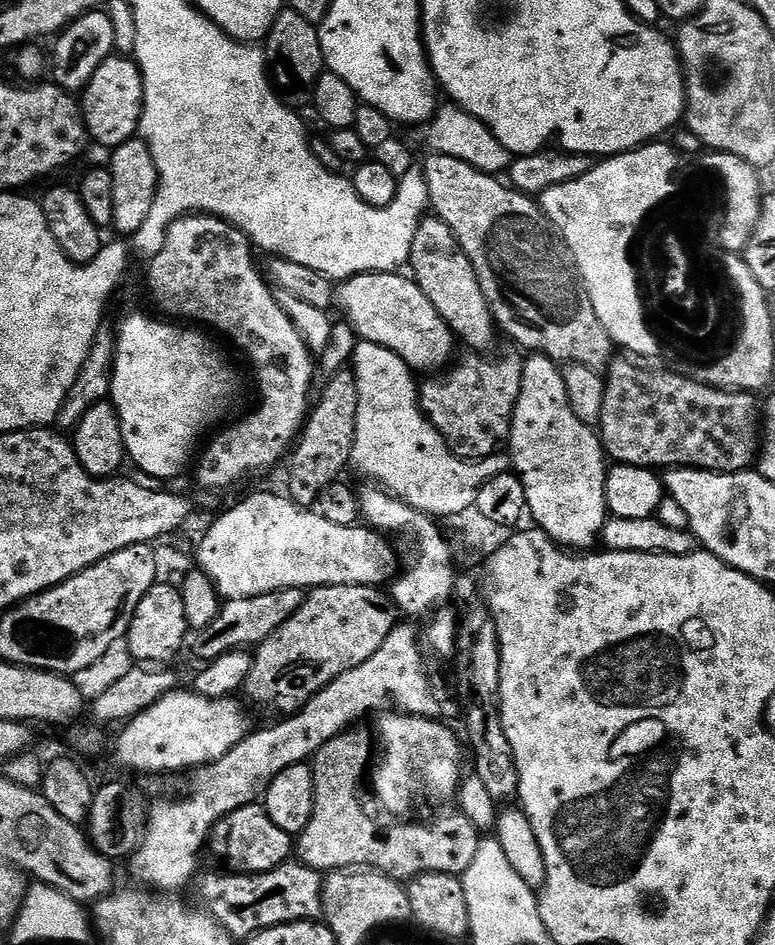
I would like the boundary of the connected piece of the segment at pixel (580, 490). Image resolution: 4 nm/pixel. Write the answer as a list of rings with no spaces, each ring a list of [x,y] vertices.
[[[532,354],[525,359],[524,369],[522,370],[522,390],[518,394],[518,402],[514,406],[514,414],[512,415],[512,429],[508,435],[506,445],[507,451],[510,453],[510,464],[517,476],[519,476],[522,486],[526,490],[526,498],[528,499],[527,515],[532,516],[531,523],[537,528],[541,528],[549,536],[549,538],[559,547],[565,550],[592,550],[597,547],[598,541],[601,539],[604,524],[609,520],[610,513],[608,503],[604,497],[606,490],[606,478],[608,477],[609,465],[604,464],[606,461],[606,453],[604,445],[600,442],[600,437],[589,425],[583,424],[581,420],[574,414],[574,410],[568,401],[568,391],[566,390],[566,382],[561,365],[555,360],[551,360],[548,356]]]

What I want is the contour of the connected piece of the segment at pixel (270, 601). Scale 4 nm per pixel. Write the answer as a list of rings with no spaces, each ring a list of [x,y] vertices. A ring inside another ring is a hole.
[[[280,588],[276,592],[258,594],[254,598],[224,600],[218,610],[218,618],[214,618],[210,626],[199,629],[191,637],[190,648],[192,644],[192,652],[200,662],[213,660],[227,652],[255,649],[300,609],[305,595],[305,589],[302,588]]]

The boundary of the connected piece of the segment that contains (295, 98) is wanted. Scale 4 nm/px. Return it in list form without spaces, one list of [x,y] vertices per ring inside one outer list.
[[[285,7],[268,31],[266,59],[271,79],[282,93],[283,99],[296,110],[303,109],[303,104],[311,105],[316,80],[326,70],[319,27],[306,22],[306,18],[302,18],[302,14],[293,8]]]

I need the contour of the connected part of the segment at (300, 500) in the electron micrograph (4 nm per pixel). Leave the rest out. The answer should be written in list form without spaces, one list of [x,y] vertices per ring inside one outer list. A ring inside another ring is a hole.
[[[345,370],[327,377],[325,384],[328,385],[321,392],[319,389],[315,397],[314,407],[309,411],[303,433],[290,456],[292,465],[288,468],[286,492],[301,508],[311,509],[318,494],[322,494],[326,486],[341,479],[340,471],[344,467],[347,469],[352,459],[352,439],[358,418],[356,374]]]

